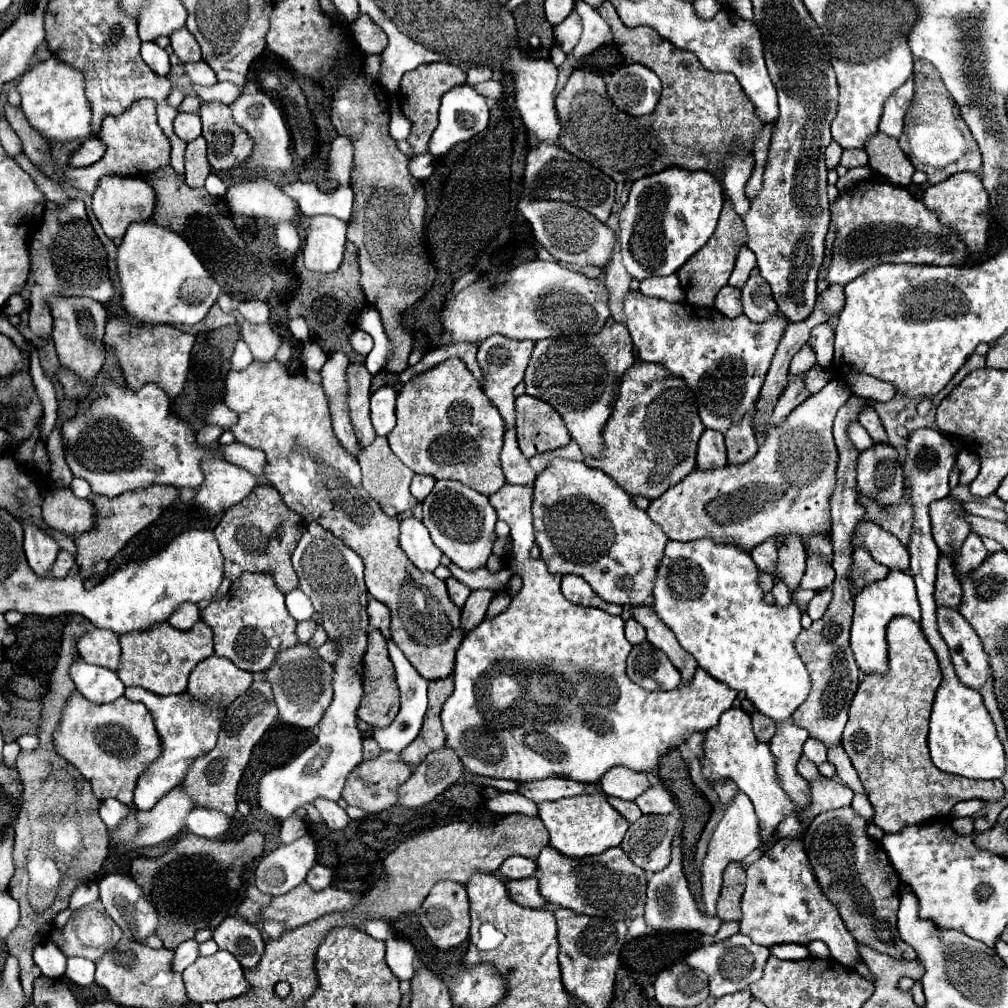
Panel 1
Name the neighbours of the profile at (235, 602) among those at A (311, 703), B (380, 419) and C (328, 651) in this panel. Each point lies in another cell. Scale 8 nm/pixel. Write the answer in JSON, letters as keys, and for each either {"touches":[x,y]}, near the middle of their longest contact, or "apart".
{"A":{"touches":[278,654]},"B":"apart","C":"apart"}

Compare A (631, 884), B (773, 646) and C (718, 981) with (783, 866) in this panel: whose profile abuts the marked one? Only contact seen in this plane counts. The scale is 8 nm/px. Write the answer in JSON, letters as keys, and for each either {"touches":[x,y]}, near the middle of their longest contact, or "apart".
{"A":"apart","B":{"touches":[793,836]},"C":{"touches":[752,940]}}

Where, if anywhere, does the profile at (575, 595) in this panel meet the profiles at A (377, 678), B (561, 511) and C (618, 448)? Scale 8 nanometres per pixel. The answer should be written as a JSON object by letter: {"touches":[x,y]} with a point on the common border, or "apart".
{"A":"apart","B":{"touches":[592,589]},"C":"apart"}

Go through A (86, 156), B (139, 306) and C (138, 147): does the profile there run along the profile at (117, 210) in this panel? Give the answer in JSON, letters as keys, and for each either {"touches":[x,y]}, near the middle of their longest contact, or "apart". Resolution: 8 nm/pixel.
{"A":"apart","B":{"touches":[131,224]},"C":{"touches":[118,175]}}

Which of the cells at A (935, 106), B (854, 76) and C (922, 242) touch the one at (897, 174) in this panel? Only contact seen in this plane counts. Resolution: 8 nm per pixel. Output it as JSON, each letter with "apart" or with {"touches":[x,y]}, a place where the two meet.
{"A":{"touches":[906,155]},"B":{"touches":[869,139]},"C":{"touches":[897,185]}}

